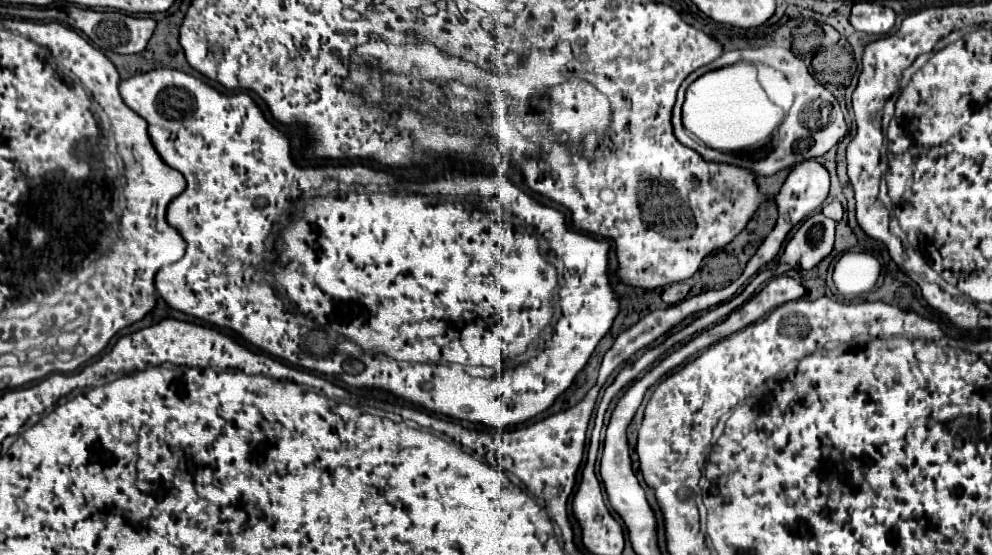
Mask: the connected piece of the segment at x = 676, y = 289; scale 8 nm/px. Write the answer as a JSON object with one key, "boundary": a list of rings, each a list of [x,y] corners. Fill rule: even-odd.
{"boundary":[[[672,283],[672,285],[668,285],[668,287],[664,289],[662,299],[664,299],[668,305],[674,305],[674,303],[682,301],[682,299],[688,295],[688,291],[690,291],[690,287],[688,287],[686,283]]]}

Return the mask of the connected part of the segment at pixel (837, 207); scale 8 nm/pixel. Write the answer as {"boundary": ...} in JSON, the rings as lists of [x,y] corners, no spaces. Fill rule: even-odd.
{"boundary":[[[832,201],[832,203],[828,203],[828,205],[824,205],[824,207],[822,207],[822,213],[824,213],[826,217],[834,219],[834,221],[840,221],[840,219],[842,219],[842,215],[844,215],[844,209],[842,209],[842,203]]]}

